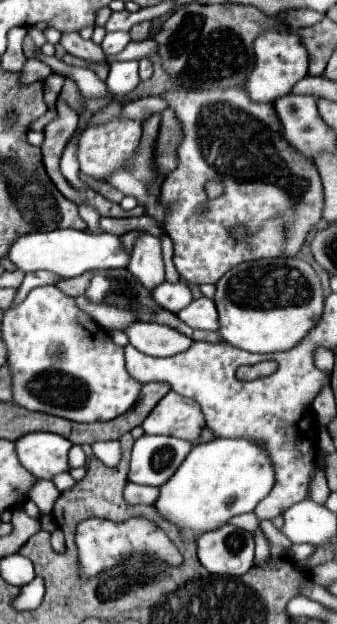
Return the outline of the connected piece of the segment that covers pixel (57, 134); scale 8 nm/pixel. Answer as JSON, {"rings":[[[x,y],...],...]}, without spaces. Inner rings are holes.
{"rings":[[[60,95],[56,101],[56,117],[44,127],[46,139],[42,143],[42,161],[44,161],[46,173],[50,175],[58,191],[66,199],[72,199],[72,201],[78,199],[78,193],[68,185],[68,181],[60,173],[60,157],[62,157],[66,143],[76,133],[76,129],[78,129],[78,113]]]}

